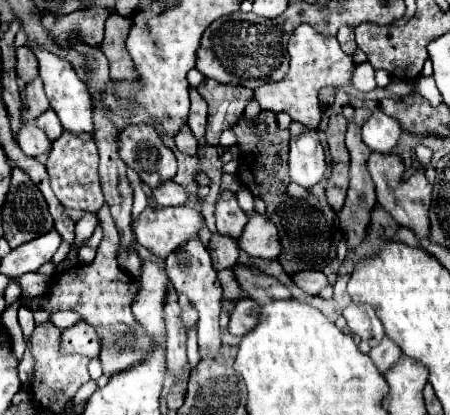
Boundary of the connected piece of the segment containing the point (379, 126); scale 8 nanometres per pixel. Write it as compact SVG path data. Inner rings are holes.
M379 108L373 110L371 118L363 124L363 142L373 152L391 152L401 134L401 126L395 118L383 114Z

